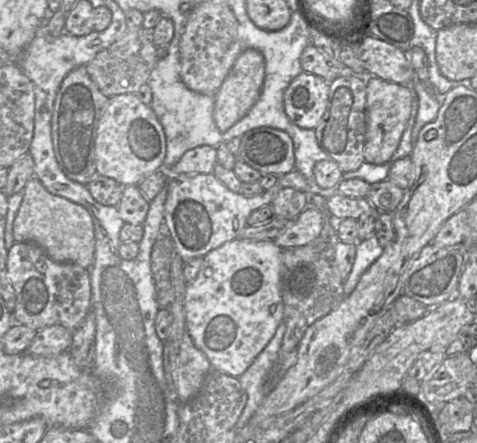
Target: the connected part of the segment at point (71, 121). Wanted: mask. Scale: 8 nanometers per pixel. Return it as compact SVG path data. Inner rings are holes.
M86 65L70 71L56 94L51 119L53 149L61 170L72 181L86 185L97 174L94 165L94 142L99 119L108 99L91 79Z

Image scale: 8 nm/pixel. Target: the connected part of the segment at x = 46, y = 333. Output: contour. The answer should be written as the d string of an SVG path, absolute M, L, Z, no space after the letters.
M59 325L47 326L37 331L27 352L36 356L53 357L68 351L74 331Z

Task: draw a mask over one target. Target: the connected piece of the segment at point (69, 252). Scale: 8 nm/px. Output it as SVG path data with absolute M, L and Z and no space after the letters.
M33 176L24 187L24 197L13 222L15 242L39 245L55 262L68 262L89 269L94 261L94 224L85 207L66 198L51 194Z

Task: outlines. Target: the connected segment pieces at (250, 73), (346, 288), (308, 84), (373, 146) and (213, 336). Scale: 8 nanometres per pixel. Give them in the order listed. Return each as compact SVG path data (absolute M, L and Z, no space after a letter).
M244 48L214 95L213 118L220 131L225 132L247 114L260 96L264 77L265 60L263 54L254 48Z
M375 232L361 241L356 241L356 255L348 277L343 281L343 291L348 296L356 287L363 273L382 254L384 248L379 244Z
M302 71L284 92L284 110L290 120L301 128L315 129L327 104L329 82Z
M375 76L368 77L364 144L365 162L383 164L390 161L400 144L401 137L407 126L413 100L414 94L410 85L394 83Z
M234 239L226 242L203 256L203 263L196 278L187 284L185 292L185 317L186 330L192 338L195 346L208 358L213 369L219 370L233 377L242 375L252 364L259 353L266 347L274 336L280 322L283 319L284 305L281 296L281 261L283 249L271 240L245 240Z

